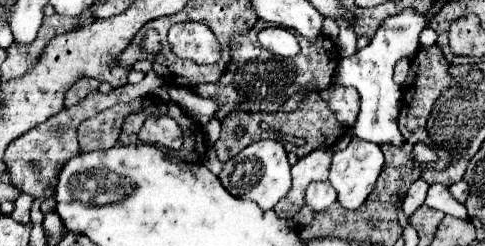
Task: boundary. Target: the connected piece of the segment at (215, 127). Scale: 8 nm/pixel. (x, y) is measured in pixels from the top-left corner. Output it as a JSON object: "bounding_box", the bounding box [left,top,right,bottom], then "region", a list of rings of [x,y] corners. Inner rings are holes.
{"bounding_box":[205,120,221,144],"region":[[[209,120],[205,124],[205,134],[207,134],[207,142],[215,144],[219,138],[219,130],[221,130],[221,122],[219,120]]]}

